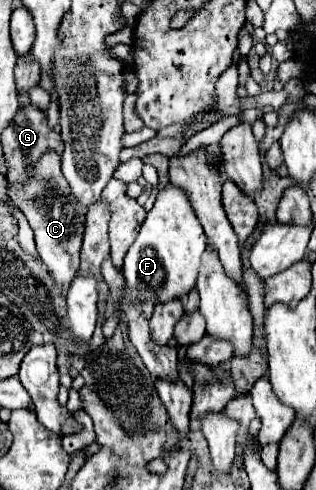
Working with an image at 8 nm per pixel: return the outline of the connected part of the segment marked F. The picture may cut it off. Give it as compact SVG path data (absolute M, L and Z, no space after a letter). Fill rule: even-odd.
M167 182L163 188L159 188L155 204L147 212L147 218L135 242L125 256L125 280L141 294L141 300L145 304L161 304L175 298L185 298L197 284L205 244L205 234L197 222L197 216L193 214L189 194Z

